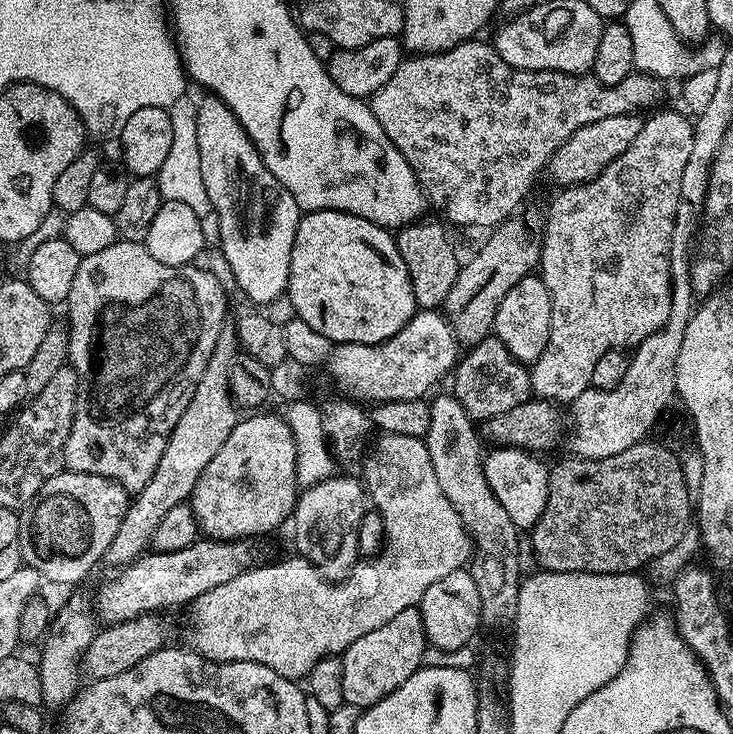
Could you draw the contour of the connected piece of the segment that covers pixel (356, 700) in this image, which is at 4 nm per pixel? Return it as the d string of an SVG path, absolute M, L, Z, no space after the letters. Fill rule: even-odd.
M419 607L401 610L394 614L386 626L378 626L378 630L370 630L370 634L362 634L358 642L354 642L342 653L342 698L344 704L353 704L356 710L363 710L382 702L410 674L417 672L425 663L424 651L429 651L430 645L424 627Z

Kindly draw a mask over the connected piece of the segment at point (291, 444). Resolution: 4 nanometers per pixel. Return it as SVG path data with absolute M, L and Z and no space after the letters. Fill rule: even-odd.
M268 410L245 416L248 416L245 420L244 417L237 419L222 450L218 450L218 454L210 458L210 466L202 470L202 478L198 478L190 497L201 533L210 540L247 540L264 536L283 524L285 527L296 509L296 443L290 426L283 415L271 416Z

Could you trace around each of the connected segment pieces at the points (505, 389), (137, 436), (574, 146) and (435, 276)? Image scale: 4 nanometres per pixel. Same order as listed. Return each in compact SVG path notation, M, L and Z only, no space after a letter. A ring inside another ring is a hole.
M495 334L486 337L482 342L471 345L467 350L469 352L459 357L454 369L450 392L473 421L482 422L486 418L494 418L494 414L503 414L505 410L522 406L522 402L533 399L529 369L513 358L510 350L502 346L502 342Z
M116 239L106 250L98 250L98 254L80 257L78 274L74 274L74 286L70 286L70 294L66 301L68 316L66 323L70 334L70 350L68 364L78 374L78 398L74 410L74 422L70 426L70 438L66 438L64 447L64 466L69 472L94 474L107 480L113 480L123 486L129 494L142 491L150 478L154 478L154 470L158 470L158 462L162 452L166 450L168 435L174 430L178 418L182 418L182 410L190 406L190 398L194 398L194 390L198 386L198 378L206 370L206 362L210 362L210 354L214 344L218 342L218 334L229 319L228 300L224 297L224 288L220 280L212 272L204 268L196 268L195 263L182 266L166 266L166 262L158 262L148 246L135 240Z
M629 114L614 118L598 118L598 122L590 122L574 130L574 134L570 134L565 144L558 146L558 150L554 150L554 154L548 159L546 176L549 176L554 183L560 184L556 186L590 182L595 176L602 174L602 170L606 170L606 166L610 166L614 158L626 154L630 142L638 138L643 125L644 120L639 115Z
M421 218L404 225L395 233L395 238L398 254L402 254L402 262L406 262L406 274L410 274L410 286L414 286L417 309L440 310L454 282L458 282L462 260L456 257L456 248L448 237L449 229L439 219L428 219Z

